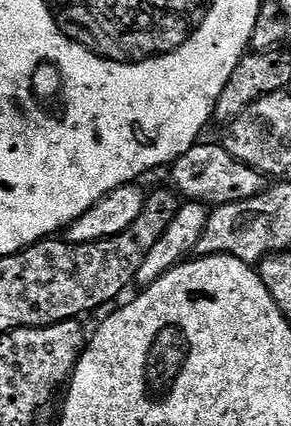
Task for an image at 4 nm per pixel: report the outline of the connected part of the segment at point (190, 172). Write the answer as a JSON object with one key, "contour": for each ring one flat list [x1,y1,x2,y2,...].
{"contour":[[195,145,192,150,181,155,170,167,169,173,171,173,172,182,170,185,184,199,192,202,201,202,208,207,214,208,240,202,241,200,253,200,253,196,261,196,267,191,269,182,264,174,249,168,249,164,234,158,228,152,226,145,203,145]]}

